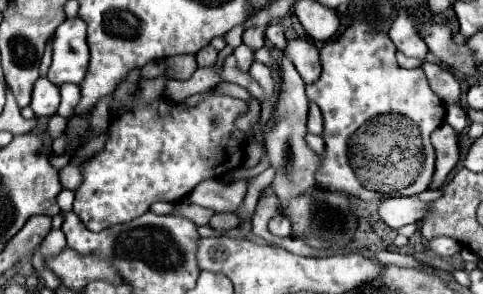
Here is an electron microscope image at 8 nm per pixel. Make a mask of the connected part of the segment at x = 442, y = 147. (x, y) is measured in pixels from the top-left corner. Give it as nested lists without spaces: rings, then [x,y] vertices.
[[[444,123],[432,133],[432,145],[436,149],[436,171],[430,189],[440,189],[458,163],[458,139],[454,137],[450,125]]]

